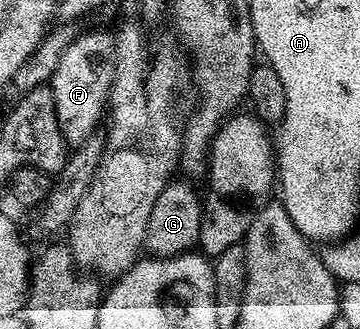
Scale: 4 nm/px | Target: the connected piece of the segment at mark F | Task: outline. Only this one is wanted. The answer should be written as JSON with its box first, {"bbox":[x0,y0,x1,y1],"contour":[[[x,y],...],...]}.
{"bbox":[50,30,114,147],"contour":[[[88,30],[85,34],[77,33],[58,61],[54,69],[50,85],[54,98],[54,112],[57,116],[58,128],[65,143],[69,147],[81,146],[86,139],[97,133],[96,125],[101,125],[102,117],[106,112],[108,92],[112,87],[112,68],[114,65],[114,38],[104,30]]]}

